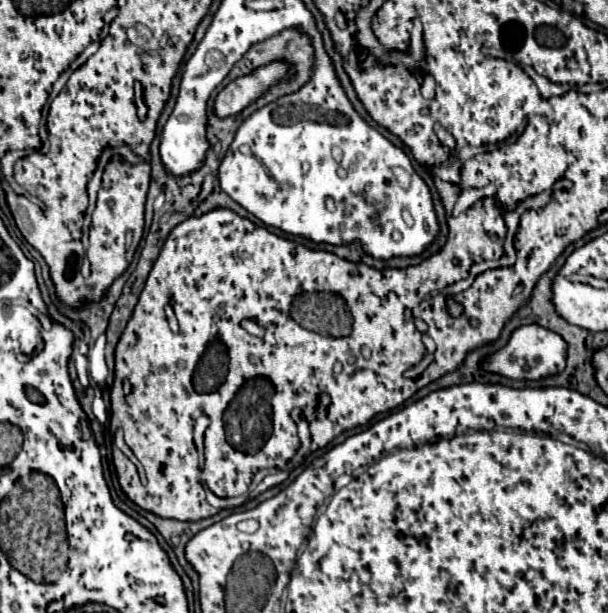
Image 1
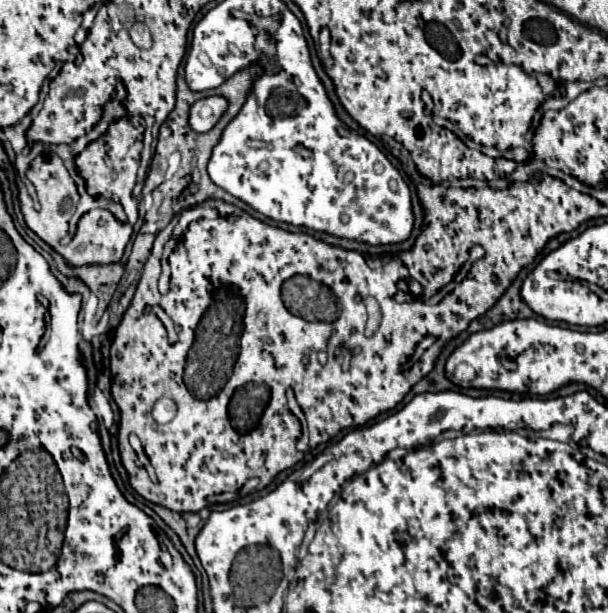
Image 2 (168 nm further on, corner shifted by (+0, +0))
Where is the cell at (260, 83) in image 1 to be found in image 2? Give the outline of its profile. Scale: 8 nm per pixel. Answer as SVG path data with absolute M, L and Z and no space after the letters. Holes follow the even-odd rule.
M210 96L198 100L190 108L190 128L196 132L208 132L220 120L220 116L228 110L228 100L224 96Z

